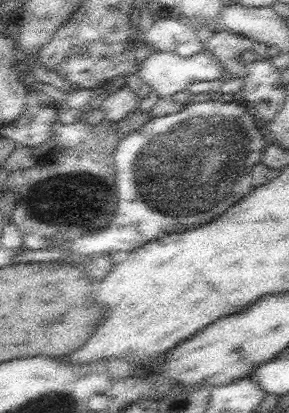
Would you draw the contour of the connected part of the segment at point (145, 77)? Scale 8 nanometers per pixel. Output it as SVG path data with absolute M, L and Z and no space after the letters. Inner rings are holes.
M204 44L194 56L181 57L175 52L158 52L150 55L139 65L137 72L144 82L145 91L156 91L160 98L174 98L178 93L188 90L195 82L206 82L226 77L225 66L207 49Z

